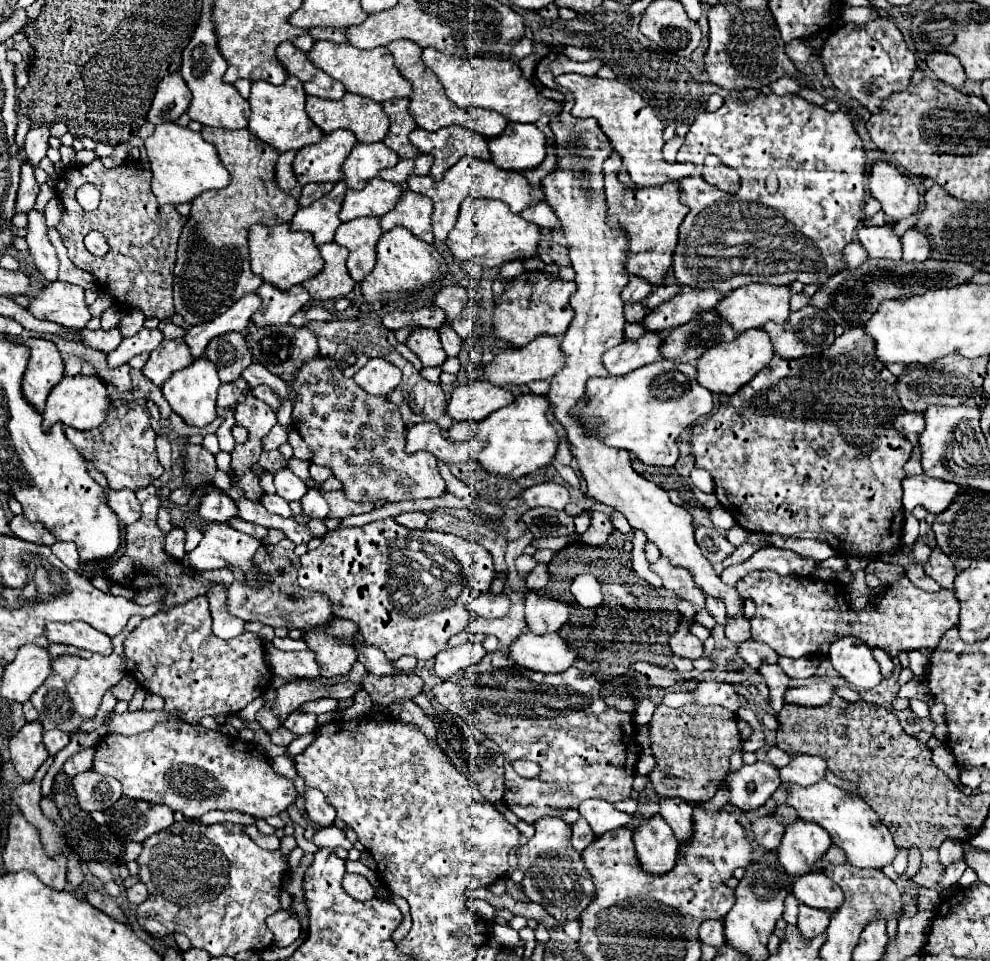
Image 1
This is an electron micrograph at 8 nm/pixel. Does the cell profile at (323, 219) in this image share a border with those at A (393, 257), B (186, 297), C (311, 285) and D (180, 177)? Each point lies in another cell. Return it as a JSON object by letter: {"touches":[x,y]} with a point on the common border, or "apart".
{"A":"apart","B":{"touches":[294,214]},"C":{"touches":[325,242]},"D":"apart"}

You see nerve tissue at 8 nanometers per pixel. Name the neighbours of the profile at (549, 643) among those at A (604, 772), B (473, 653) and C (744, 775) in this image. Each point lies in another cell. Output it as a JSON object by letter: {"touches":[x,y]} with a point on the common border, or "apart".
{"A":{"touches":[519,663]},"B":"apart","C":"apart"}

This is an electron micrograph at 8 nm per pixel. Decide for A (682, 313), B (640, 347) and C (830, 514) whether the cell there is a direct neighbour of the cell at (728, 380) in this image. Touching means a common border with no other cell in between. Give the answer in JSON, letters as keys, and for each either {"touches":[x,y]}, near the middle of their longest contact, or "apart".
{"A":"apart","B":"apart","C":{"touches":[751,379]}}

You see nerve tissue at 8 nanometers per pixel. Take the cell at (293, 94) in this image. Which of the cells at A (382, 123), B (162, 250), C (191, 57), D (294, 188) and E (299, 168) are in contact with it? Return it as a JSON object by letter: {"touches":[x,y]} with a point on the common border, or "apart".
{"A":{"touches":[310,118]},"B":"apart","C":{"touches":[250,112]},"D":{"touches":[287,150]},"E":{"touches":[311,144]}}

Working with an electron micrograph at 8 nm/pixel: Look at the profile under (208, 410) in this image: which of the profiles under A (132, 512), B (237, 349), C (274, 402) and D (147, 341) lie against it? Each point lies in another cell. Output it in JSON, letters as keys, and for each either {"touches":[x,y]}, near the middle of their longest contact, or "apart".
{"A":"apart","B":{"touches":[215,367]},"C":"apart","D":"apart"}

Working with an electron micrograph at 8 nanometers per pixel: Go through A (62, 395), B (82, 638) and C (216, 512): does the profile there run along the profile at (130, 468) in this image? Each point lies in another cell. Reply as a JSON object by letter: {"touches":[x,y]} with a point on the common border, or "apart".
{"A":{"touches":[92,428]},"B":"apart","C":"apart"}

